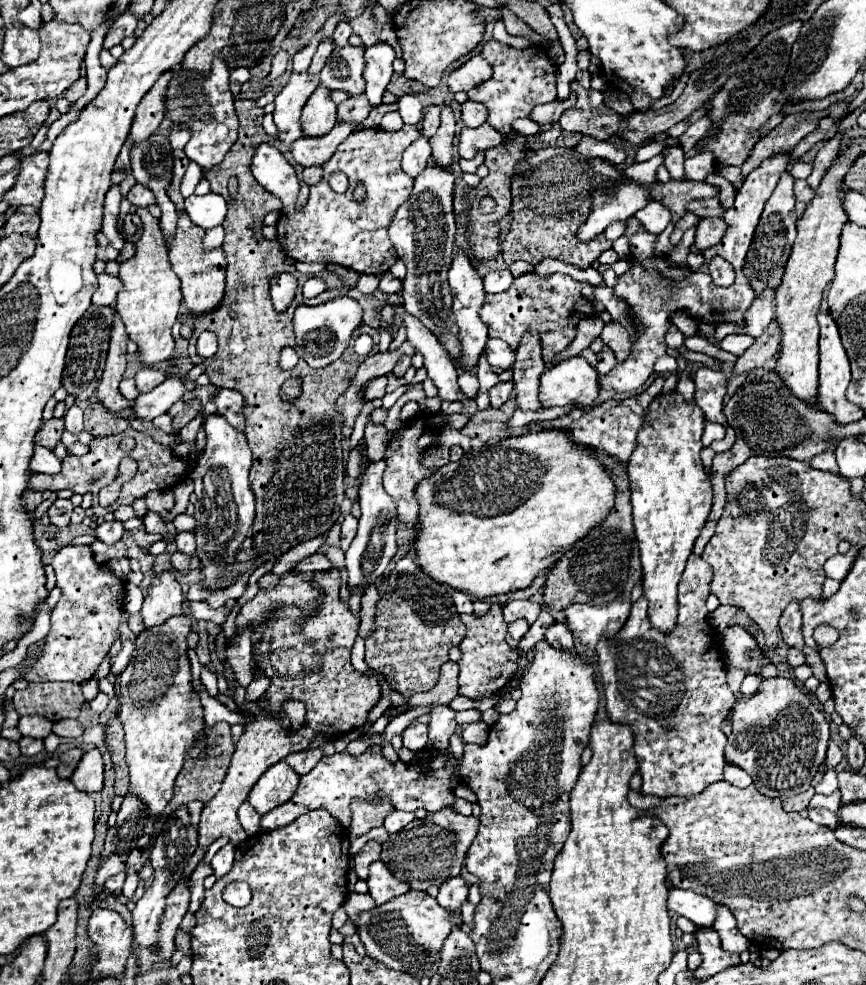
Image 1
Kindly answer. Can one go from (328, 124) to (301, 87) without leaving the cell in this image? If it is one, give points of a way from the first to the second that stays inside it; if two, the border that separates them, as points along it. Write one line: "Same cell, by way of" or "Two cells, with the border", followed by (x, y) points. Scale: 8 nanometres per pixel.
Two cells, with the border (302, 136), (300, 116), (304, 109), (304, 104), (306, 104), (308, 98), (320, 85)

